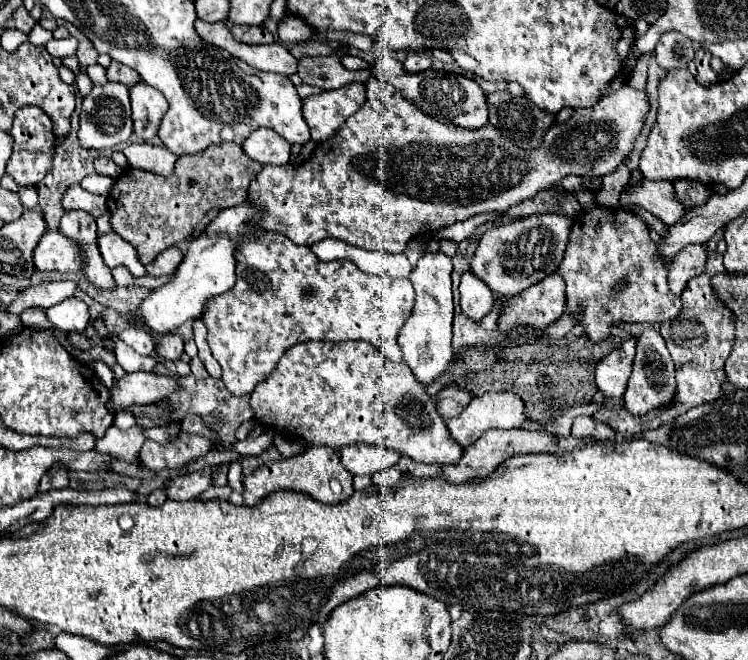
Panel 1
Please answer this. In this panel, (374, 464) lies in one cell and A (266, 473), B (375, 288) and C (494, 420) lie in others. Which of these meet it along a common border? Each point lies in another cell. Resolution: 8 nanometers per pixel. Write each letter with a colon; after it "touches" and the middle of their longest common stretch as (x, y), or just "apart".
A: touches (343, 465)
B: apart
C: apart

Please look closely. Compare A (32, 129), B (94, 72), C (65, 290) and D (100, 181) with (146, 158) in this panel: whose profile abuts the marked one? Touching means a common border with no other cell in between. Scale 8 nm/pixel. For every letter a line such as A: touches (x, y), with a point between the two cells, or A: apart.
A: apart
B: apart
C: apart
D: apart

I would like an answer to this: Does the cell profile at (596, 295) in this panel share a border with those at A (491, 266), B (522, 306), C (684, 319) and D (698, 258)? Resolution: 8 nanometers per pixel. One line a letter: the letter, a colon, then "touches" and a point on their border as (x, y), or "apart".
A: touches (566, 245)
B: touches (565, 289)
C: touches (674, 316)
D: touches (667, 283)

